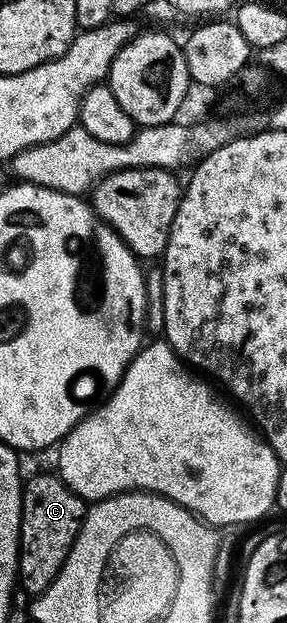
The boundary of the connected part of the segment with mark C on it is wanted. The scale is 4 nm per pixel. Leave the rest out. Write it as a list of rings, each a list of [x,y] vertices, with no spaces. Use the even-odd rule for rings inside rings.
[[[43,472],[40,476],[35,476],[30,481],[29,479],[24,483],[23,486],[23,501],[21,502],[21,522],[19,523],[19,570],[17,573],[17,584],[20,589],[23,588],[28,592],[28,597],[34,598],[41,595],[50,584],[57,578],[57,574],[61,570],[61,566],[65,566],[65,558],[69,558],[69,550],[73,550],[73,542],[77,538],[77,534],[81,530],[83,525],[83,519],[87,517],[87,509],[89,507],[88,501],[80,498],[76,492],[74,492],[65,481],[59,477],[58,474],[52,474],[51,476],[47,472]]]

